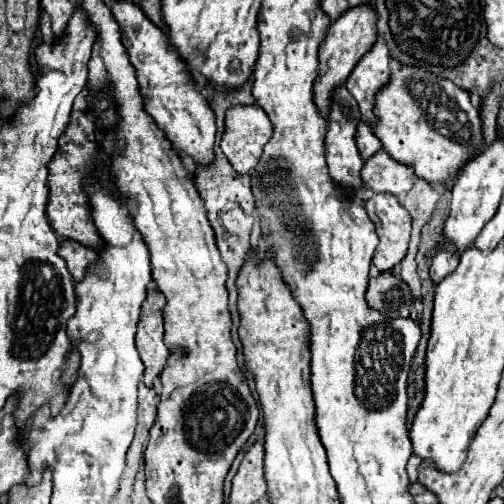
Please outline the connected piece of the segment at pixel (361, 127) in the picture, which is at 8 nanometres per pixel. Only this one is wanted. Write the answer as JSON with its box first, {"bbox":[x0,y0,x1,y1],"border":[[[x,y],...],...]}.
{"bbox":[357,121,381,159],"border":[[[359,121],[359,125],[357,125],[357,147],[359,147],[359,153],[363,159],[371,157],[373,153],[377,153],[381,149],[381,141],[375,137],[371,125],[365,121]]]}

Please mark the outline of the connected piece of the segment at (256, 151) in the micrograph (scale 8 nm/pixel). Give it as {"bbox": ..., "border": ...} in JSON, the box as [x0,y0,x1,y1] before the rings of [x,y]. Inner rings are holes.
{"bbox":[221,105,273,175],"border":[[[235,105],[227,111],[221,151],[241,175],[255,169],[273,125],[259,105]]]}

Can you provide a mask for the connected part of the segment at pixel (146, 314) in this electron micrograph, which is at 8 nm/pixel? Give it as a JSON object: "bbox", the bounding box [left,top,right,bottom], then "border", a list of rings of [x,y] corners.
{"bbox":[137,291,171,387],"border":[[[149,291],[137,329],[137,351],[145,365],[143,383],[147,387],[153,387],[153,381],[161,375],[171,353],[163,343],[163,309],[165,297],[159,291]]]}

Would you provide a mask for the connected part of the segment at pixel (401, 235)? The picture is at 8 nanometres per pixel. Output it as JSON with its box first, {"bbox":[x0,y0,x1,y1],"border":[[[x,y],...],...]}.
{"bbox":[365,193,411,271],"border":[[[391,193],[371,195],[365,201],[365,209],[379,235],[379,245],[373,255],[373,265],[379,271],[389,271],[407,253],[409,233],[411,233],[409,211],[401,207],[397,197]]]}

